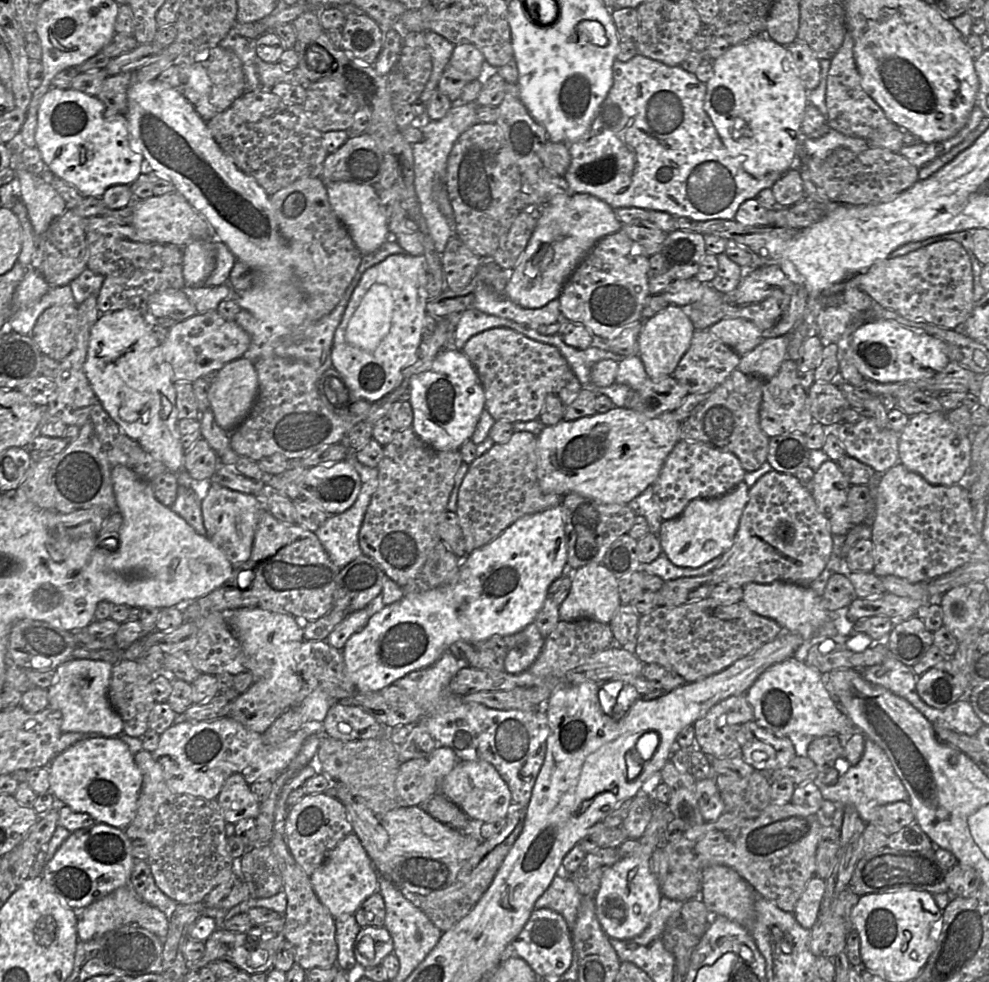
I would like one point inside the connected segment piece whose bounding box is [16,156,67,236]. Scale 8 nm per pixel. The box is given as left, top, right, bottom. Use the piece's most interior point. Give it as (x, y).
(43, 203)

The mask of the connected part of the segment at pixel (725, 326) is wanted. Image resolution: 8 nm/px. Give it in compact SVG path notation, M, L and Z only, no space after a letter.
M725 318L708 331L740 356L752 351L763 339L763 331L744 318Z

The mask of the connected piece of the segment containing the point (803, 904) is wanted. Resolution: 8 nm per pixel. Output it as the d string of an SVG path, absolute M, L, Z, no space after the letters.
M814 875L808 881L793 911L795 919L803 928L810 930L815 924L824 892L825 880Z

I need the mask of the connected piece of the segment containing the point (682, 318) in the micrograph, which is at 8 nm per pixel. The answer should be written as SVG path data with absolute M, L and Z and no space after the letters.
M668 305L654 316L643 320L639 335L639 357L650 379L671 376L679 361L688 350L695 328L684 310Z

